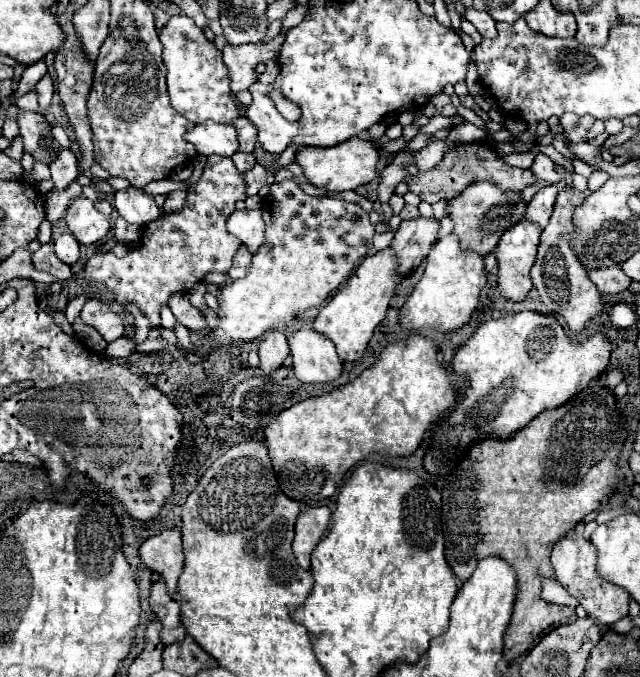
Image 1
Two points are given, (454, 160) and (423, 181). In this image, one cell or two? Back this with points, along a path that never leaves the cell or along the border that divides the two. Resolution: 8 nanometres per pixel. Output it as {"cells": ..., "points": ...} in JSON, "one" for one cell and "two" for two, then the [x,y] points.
{"cells":"one","points":[[444,169]]}

